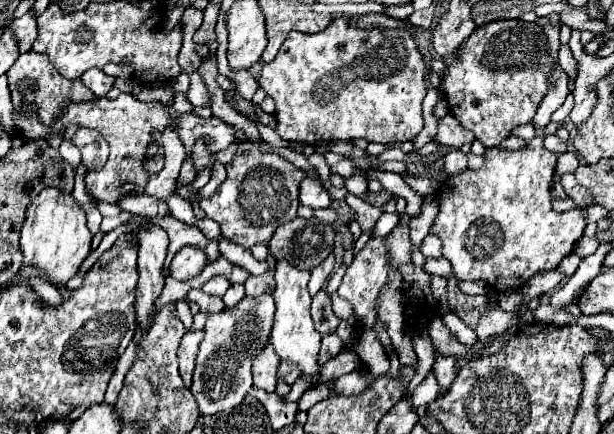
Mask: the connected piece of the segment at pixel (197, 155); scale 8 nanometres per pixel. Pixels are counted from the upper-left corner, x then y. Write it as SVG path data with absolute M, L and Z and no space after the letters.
M198 139L196 147L192 147L192 165L196 167L196 173L200 175L202 169L212 161L214 161L214 155L212 151L208 151L208 143L204 143L204 139Z

